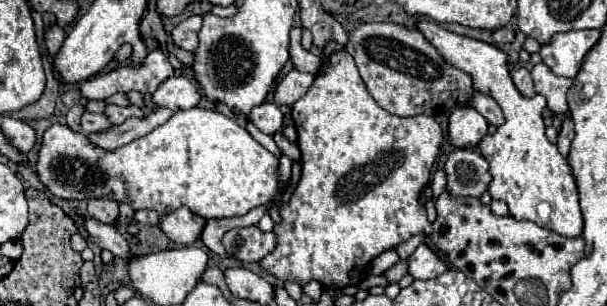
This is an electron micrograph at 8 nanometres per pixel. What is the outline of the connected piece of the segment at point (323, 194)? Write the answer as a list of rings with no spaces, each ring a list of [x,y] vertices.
[[[338,51],[330,59],[326,75],[316,77],[316,81],[312,83],[308,93],[292,105],[292,121],[294,121],[294,127],[298,131],[298,147],[300,147],[300,153],[302,153],[302,159],[300,159],[302,161],[302,177],[300,177],[298,187],[294,189],[290,201],[280,207],[282,223],[274,227],[278,243],[276,243],[276,249],[268,257],[264,257],[260,261],[260,267],[270,271],[280,281],[294,281],[294,283],[304,285],[304,283],[314,279],[314,281],[318,281],[318,283],[322,283],[326,287],[342,289],[342,287],[350,285],[350,281],[348,281],[348,271],[350,269],[354,269],[354,267],[368,267],[368,263],[374,257],[378,257],[382,251],[398,247],[400,243],[408,241],[412,235],[418,235],[418,233],[430,235],[432,233],[432,225],[426,219],[426,209],[424,209],[422,203],[418,203],[418,193],[420,193],[420,189],[426,183],[430,183],[432,167],[434,167],[434,163],[436,163],[436,159],[440,155],[440,147],[442,147],[442,141],[444,141],[442,129],[440,129],[440,125],[438,125],[438,121],[434,117],[430,117],[430,115],[396,117],[396,115],[390,115],[388,111],[384,111],[382,107],[378,107],[376,101],[368,95],[368,91],[364,87],[364,81],[362,81],[362,77],[360,77],[360,73],[358,73],[358,69],[354,65],[352,55],[348,55],[346,51]]]

